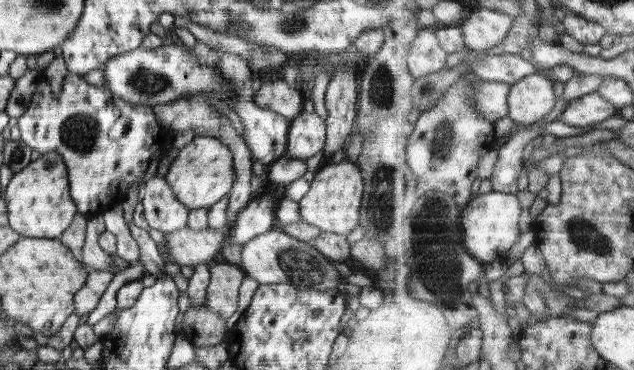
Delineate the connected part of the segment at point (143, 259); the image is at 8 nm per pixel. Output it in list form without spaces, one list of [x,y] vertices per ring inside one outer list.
[[[134,219],[129,222],[129,231],[140,247],[141,253],[139,253],[139,261],[143,264],[146,273],[156,279],[167,277],[168,275],[163,269],[165,268],[166,262],[163,261],[163,258],[159,255],[157,244],[155,244],[155,241],[150,237],[150,233],[137,226]]]

